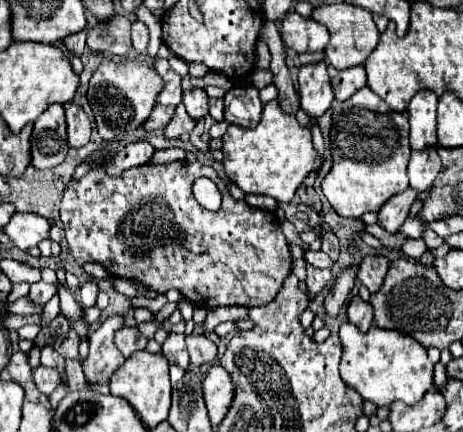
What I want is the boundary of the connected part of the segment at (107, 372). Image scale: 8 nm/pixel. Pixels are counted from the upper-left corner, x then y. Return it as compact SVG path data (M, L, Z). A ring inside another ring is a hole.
M109 315L101 323L101 327L87 337L89 357L85 359L83 371L89 383L107 385L115 367L123 365L125 357L119 355L119 349L113 343L115 331L119 331L123 325L125 325L125 319L121 315Z

